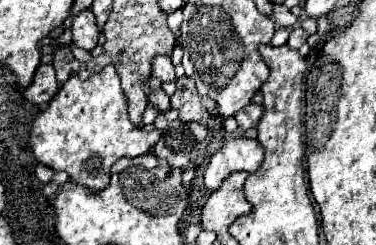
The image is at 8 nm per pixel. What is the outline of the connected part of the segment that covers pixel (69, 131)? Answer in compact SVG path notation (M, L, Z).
M108 64L102 72L92 74L90 78L82 80L78 74L72 74L68 82L58 90L58 94L48 102L48 108L42 110L30 130L30 146L36 156L36 160L44 166L50 166L52 170L64 170L70 174L70 180L76 184L82 184L92 190L102 190L110 182L110 166L118 158L136 158L152 150L152 146L158 142L160 130L142 132L140 128L134 128L134 124L128 120L126 114L126 102L120 88L120 76L112 64Z

